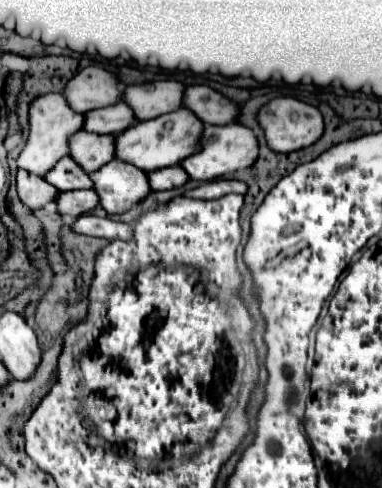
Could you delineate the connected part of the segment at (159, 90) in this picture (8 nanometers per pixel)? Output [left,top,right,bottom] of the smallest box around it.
[123,80,185,120]

